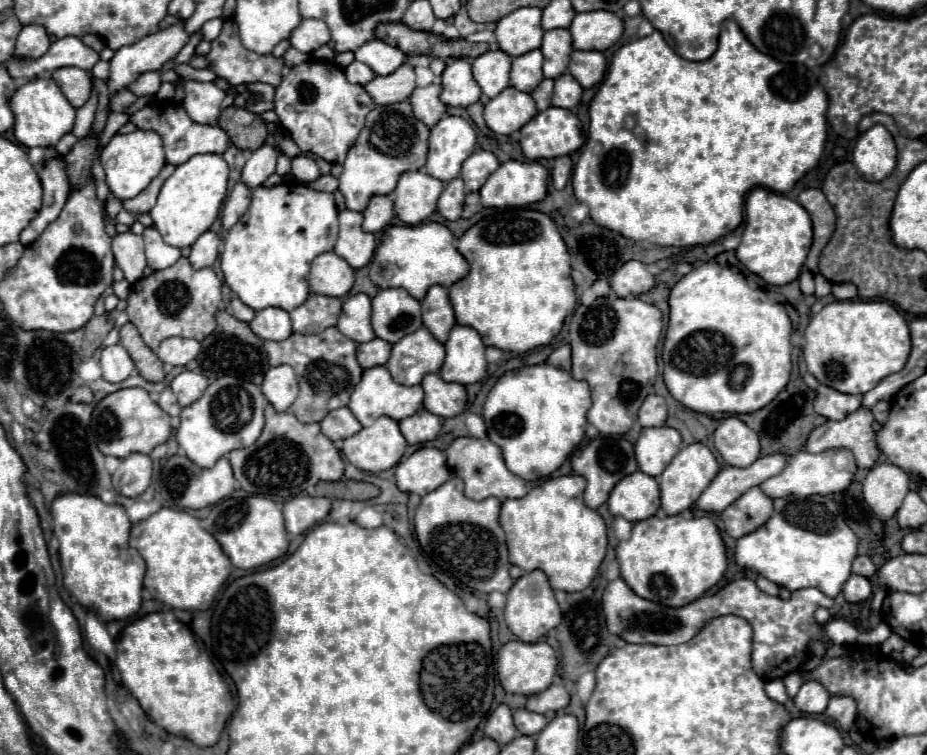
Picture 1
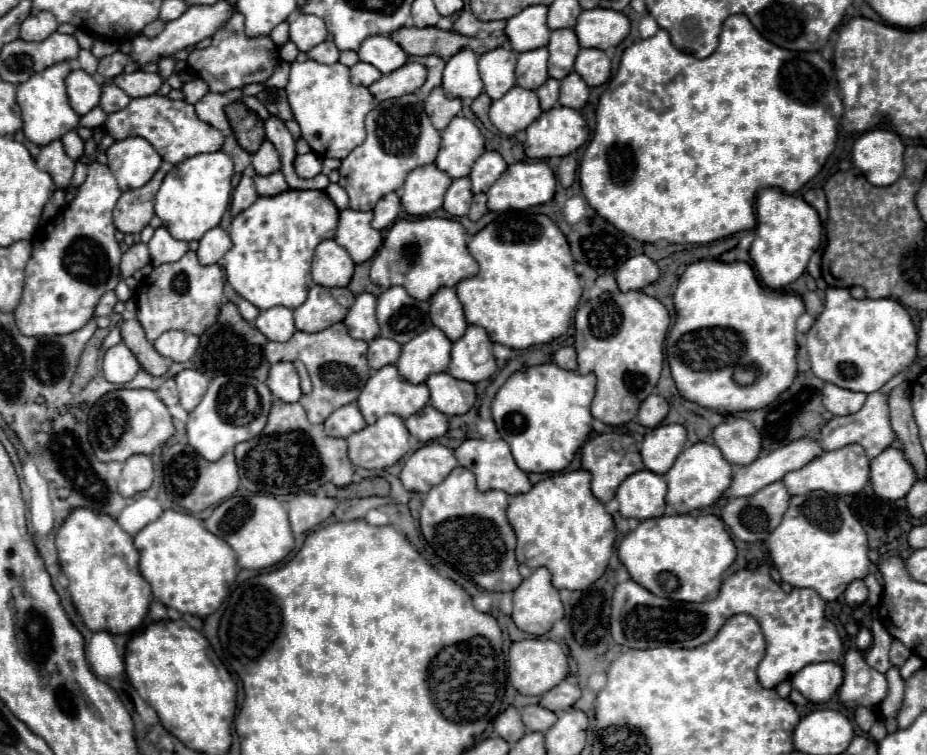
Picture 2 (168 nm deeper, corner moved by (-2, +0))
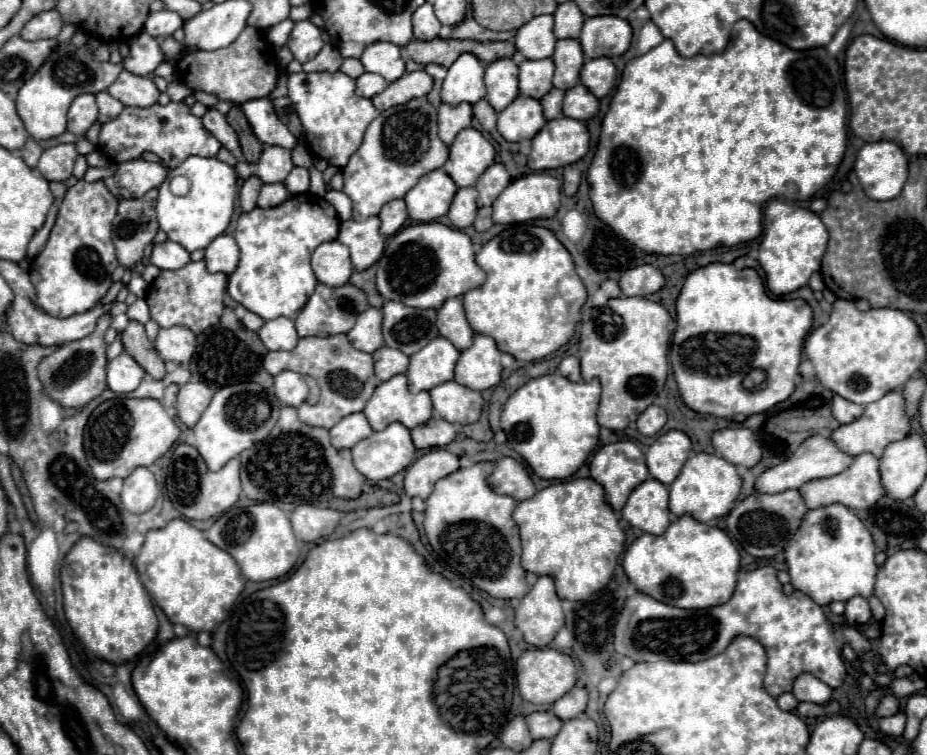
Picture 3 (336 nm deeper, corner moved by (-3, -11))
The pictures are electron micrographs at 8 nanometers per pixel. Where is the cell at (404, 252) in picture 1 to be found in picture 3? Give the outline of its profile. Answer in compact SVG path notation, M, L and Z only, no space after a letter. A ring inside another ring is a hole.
M439 222L411 224L389 238L381 260L377 262L377 292L385 300L397 300L413 308L439 308L447 298L463 296L481 286L485 272L475 264L471 238L461 230Z

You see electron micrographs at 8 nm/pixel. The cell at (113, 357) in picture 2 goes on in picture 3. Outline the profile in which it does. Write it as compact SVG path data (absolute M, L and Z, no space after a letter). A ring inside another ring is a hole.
M119 354L107 364L107 386L117 394L133 392L143 380L145 370L127 354Z

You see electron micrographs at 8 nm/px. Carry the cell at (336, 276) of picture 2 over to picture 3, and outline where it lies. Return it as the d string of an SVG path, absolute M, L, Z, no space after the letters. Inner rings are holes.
M337 240L323 242L311 258L311 266L317 282L339 288L345 286L353 274L353 264L349 258L349 248L341 246Z

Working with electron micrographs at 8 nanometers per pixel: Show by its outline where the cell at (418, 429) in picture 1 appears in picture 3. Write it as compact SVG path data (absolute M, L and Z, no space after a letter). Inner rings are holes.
M437 416L411 430L411 438L417 450L431 450L431 448L447 446L455 438L455 434L457 434L457 428Z

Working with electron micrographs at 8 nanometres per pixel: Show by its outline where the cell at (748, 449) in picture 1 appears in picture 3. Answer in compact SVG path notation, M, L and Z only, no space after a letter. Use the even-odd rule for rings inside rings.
M725 428L713 434L713 446L727 462L735 466L755 466L762 457L762 446L749 428Z

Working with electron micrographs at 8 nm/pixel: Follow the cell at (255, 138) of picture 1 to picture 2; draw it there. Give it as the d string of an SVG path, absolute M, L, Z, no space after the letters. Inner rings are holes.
M232 103L228 107L228 119L234 129L234 135L236 135L242 149L246 149L248 153L256 153L264 141L262 121L256 117L256 119L250 119L250 125L248 125L248 119L244 119L236 113L238 109L244 109L244 107L240 103Z

